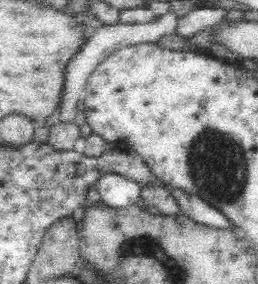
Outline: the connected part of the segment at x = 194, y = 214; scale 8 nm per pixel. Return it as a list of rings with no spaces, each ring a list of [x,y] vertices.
[[[165,187],[175,198],[178,205],[178,215],[186,215],[209,228],[233,229],[233,223],[212,205],[203,201],[199,196],[187,193],[179,188]]]

